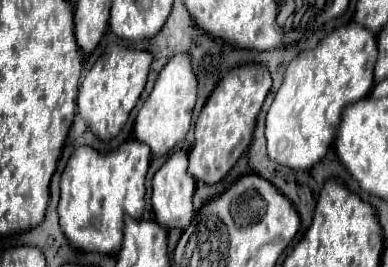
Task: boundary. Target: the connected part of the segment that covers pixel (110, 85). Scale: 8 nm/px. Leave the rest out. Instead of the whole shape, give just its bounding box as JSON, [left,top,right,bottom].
[77,44,153,142]

